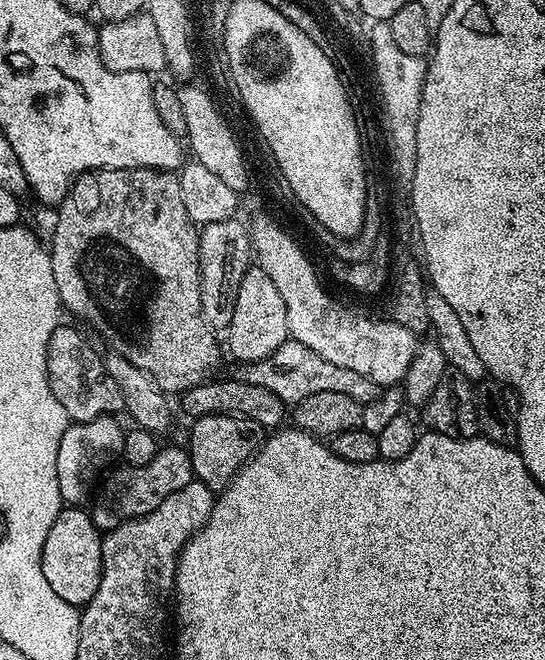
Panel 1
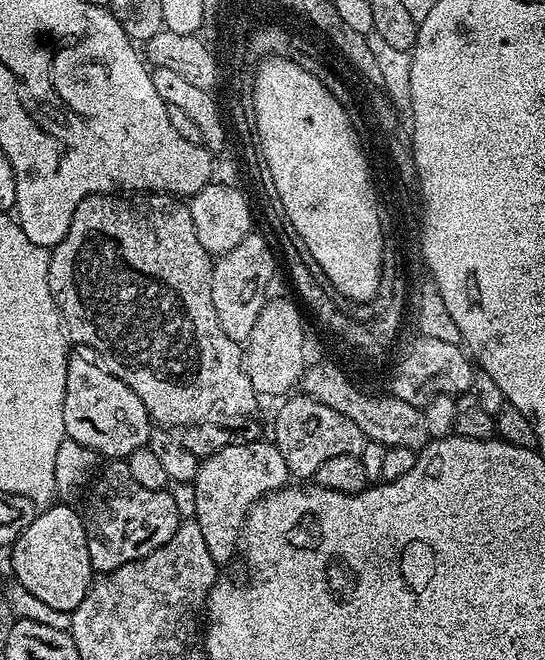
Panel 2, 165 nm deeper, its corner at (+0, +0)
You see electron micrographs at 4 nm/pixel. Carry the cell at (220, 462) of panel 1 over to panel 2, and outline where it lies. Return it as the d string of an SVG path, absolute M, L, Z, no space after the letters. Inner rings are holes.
M271 439L268 440L244 440L233 442L222 450L214 454L203 457L190 485L192 491L192 504L196 507L194 519L202 530L202 536L206 538L206 546L210 549L210 554L218 566L224 563L236 552L236 543L241 543L242 533L246 528L248 512L259 500L268 492L274 492L278 488L283 488L289 483L290 473L286 466L286 458L278 450L278 446Z

